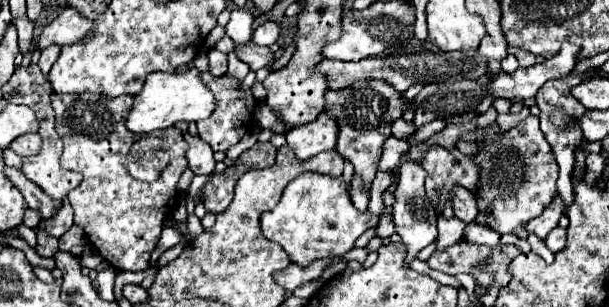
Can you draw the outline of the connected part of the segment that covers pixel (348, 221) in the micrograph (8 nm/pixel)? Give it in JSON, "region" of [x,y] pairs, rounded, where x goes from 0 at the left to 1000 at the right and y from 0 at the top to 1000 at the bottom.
{"region":[[[496,564],[486,583],[479,583],[473,596],[473,609],[466,616],[456,668],[447,687],[430,694],[427,707],[427,739],[437,779],[453,785],[466,805],[466,818],[476,831],[479,857],[489,857],[496,870],[509,863],[516,844],[532,844],[539,831],[558,831],[558,824],[571,824],[575,811],[581,811],[585,779],[608,739],[621,733],[621,707],[611,700],[608,687],[591,694],[581,681],[575,635],[568,629],[568,596],[562,577],[535,577],[529,564]]]}

